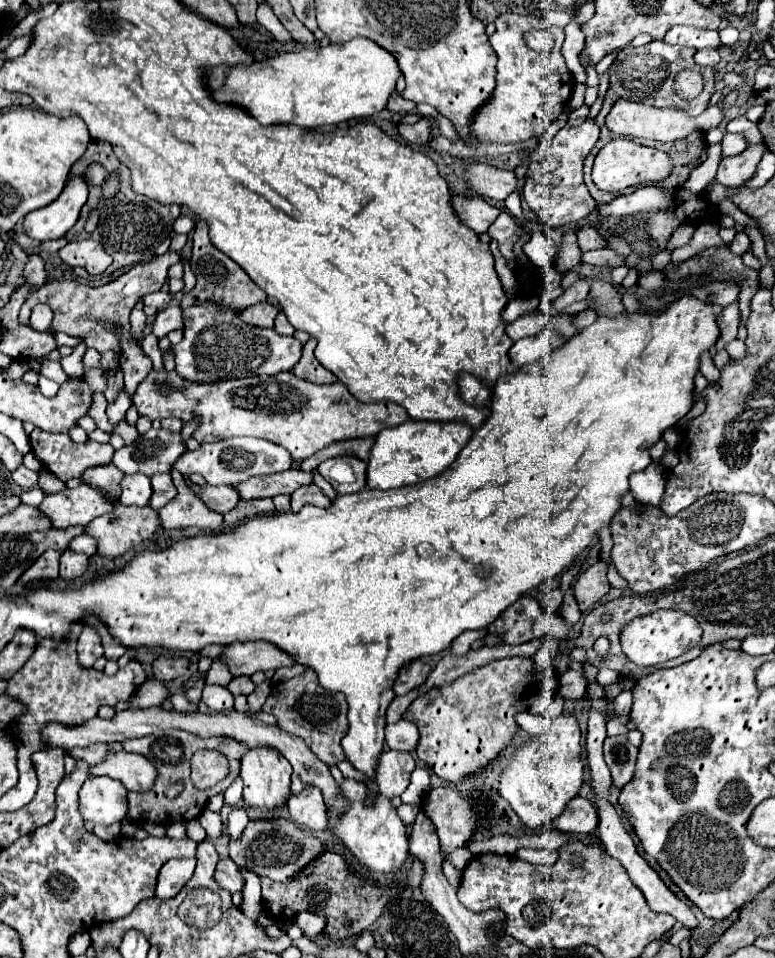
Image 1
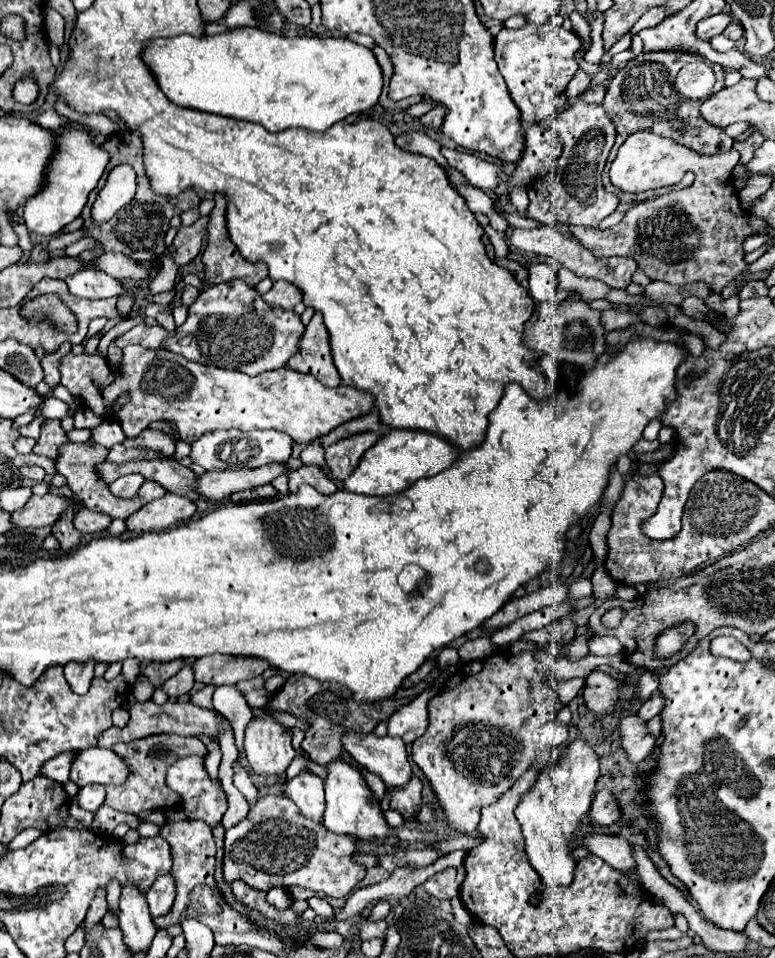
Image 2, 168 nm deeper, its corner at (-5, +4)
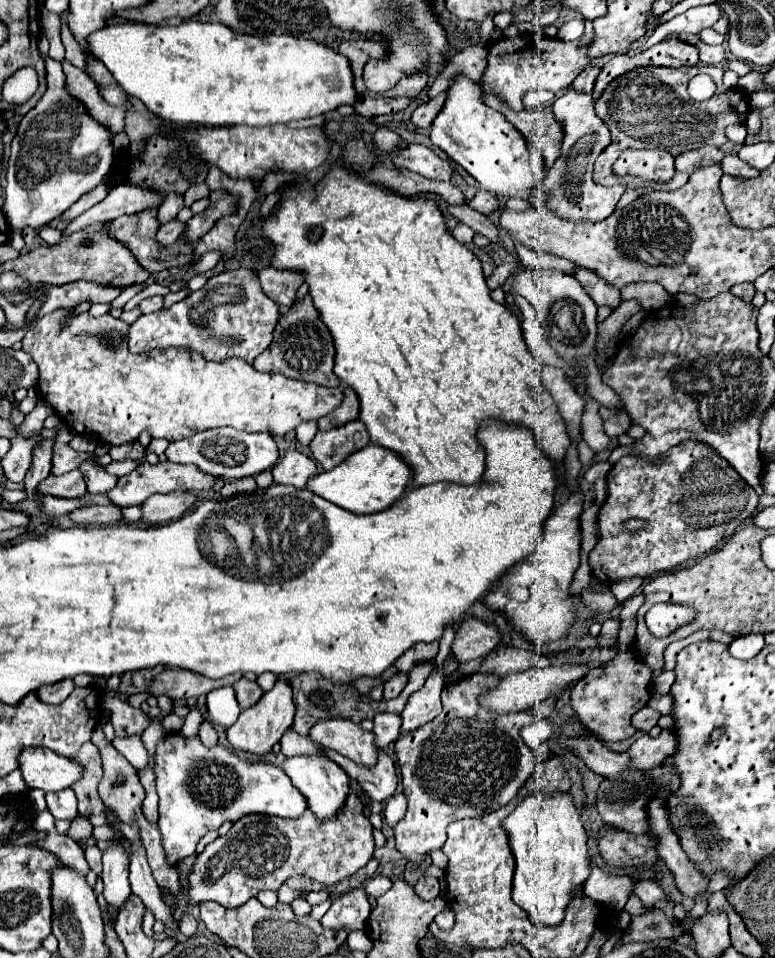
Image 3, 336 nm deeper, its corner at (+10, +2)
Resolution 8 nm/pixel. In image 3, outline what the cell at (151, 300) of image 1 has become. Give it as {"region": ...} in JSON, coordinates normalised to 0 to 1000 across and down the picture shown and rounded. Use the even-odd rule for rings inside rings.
{"region":[[[199,309],[199,311],[191,311],[191,313],[186,313],[186,315],[181,317],[183,328],[204,326],[204,324],[209,324],[209,319],[212,319],[212,309]]]}

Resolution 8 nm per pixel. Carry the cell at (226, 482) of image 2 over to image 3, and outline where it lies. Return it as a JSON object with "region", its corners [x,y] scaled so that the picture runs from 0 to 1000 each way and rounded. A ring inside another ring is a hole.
{"region":[[[183,482],[173,493],[168,493],[165,497],[152,499],[152,505],[139,511],[139,520],[142,524],[147,524],[147,528],[175,528],[175,526],[186,526],[188,520],[194,520],[196,516],[206,516],[206,514],[222,514],[222,511],[243,511],[243,514],[261,514],[261,511],[271,511],[276,507],[279,499],[268,497],[268,495],[258,495],[258,491],[253,491],[253,486],[235,486],[235,484],[225,484],[225,482],[204,482],[204,484],[191,484]]]}

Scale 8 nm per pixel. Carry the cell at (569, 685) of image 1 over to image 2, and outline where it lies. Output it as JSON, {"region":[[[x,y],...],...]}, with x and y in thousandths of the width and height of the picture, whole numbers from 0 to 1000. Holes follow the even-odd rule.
{"region":[[[765,699],[755,708],[752,729],[755,729],[755,735],[770,745],[794,743],[799,737],[799,731],[804,731],[804,737],[812,737],[809,733],[814,731],[814,727],[817,727],[817,720],[799,718],[796,712],[775,699]]]}

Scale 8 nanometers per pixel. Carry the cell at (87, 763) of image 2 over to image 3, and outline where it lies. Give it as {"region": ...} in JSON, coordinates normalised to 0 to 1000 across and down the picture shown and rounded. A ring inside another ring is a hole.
{"region":[[[39,779],[26,785],[23,802],[36,823],[49,823],[57,827],[90,823],[93,816],[98,816],[98,812],[106,808],[101,795],[49,779]]]}

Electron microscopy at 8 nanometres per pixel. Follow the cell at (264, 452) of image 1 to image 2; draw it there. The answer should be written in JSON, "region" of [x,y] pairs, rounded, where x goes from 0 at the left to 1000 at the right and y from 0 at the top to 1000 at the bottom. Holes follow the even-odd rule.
{"region":[[[283,449],[262,453],[257,459],[252,459],[246,470],[246,480],[252,486],[259,486],[262,491],[303,491],[303,489],[334,489],[352,482],[370,482],[375,478],[378,459],[355,449]]]}

